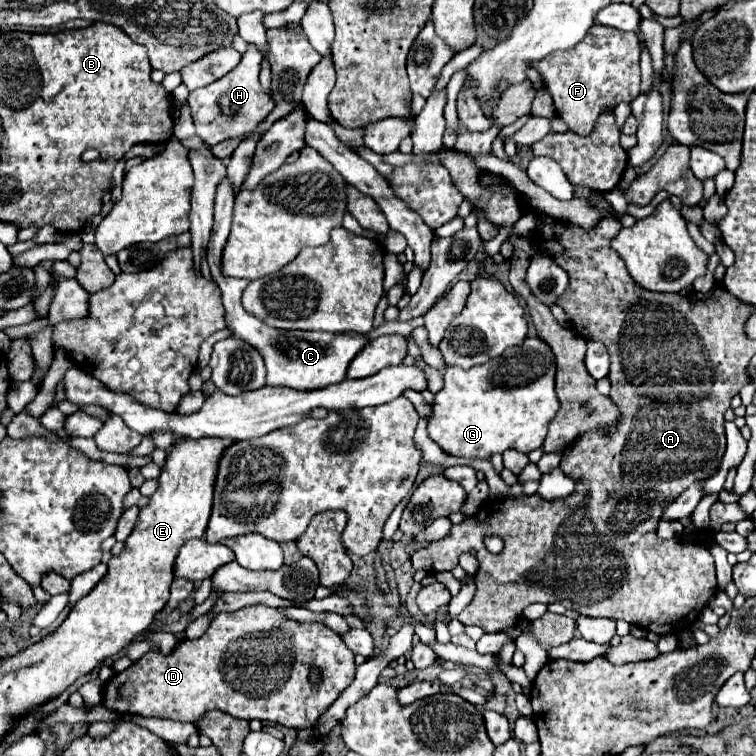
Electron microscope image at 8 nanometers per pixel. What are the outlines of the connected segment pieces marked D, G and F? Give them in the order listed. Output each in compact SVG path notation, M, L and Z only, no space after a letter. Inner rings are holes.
M254 604L254 606L246 606L246 608L240 608L236 612L220 612L210 628L204 632L202 638L198 640L182 640L172 654L168 656L162 656L160 652L148 652L144 654L138 662L134 662L128 670L116 674L110 682L106 682L104 686L104 706L118 712L118 714L132 714L132 716L154 716L154 718L170 718L170 720L176 720L176 722L198 722L206 712L210 710L222 710L234 718L240 718L240 720L260 720L260 722L274 722L274 724L280 724L280 726L286 726L286 728L296 728L296 730L304 730L304 728L310 728L318 722L318 718L334 704L334 700L354 682L354 674L356 674L356 664L354 664L354 652L344 644L344 640L332 632L326 624L322 622L298 622L298 620L290 620L286 618L282 612L278 612L278 608L270 608L266 604ZM310 670L318 670L320 672L320 682L318 684L312 684L308 682L310 680Z
M526 338L522 346L512 346L504 350L502 356L492 358L490 362L474 366L470 370L446 368L444 388L436 394L434 416L428 422L428 434L442 450L452 456L490 458L492 454L502 454L510 448L528 454L542 446L548 432L548 422L556 416L560 408L554 392L554 376L556 358L548 344L540 338Z
M592 26L588 34L584 36L584 40L576 44L572 50L552 52L544 60L532 62L532 68L536 68L542 74L544 86L554 98L556 114L578 136L590 136L602 112L614 110L620 102L632 102L632 98L640 94L640 46L638 46L638 38L634 32L628 34L616 28L608 28L608 26Z

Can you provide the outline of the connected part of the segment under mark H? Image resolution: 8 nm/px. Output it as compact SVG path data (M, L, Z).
M250 44L248 52L242 56L240 64L230 74L226 74L212 86L190 92L188 102L190 102L192 118L196 124L196 136L206 146L216 146L228 138L236 138L236 136L250 132L254 126L258 126L272 112L274 102L262 90L260 80L258 80L260 62L262 62L262 54L256 50L256 46Z

